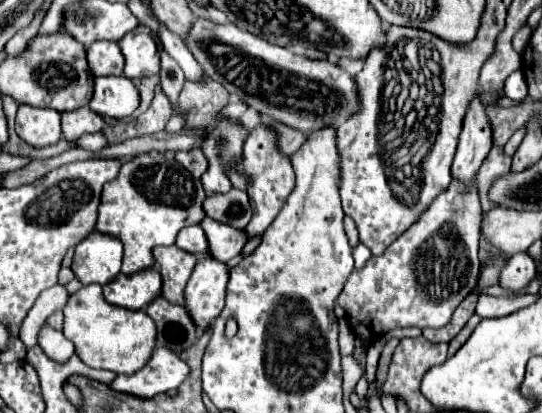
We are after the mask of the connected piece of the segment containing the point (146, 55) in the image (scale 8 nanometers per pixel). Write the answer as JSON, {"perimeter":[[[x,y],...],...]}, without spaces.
{"perimeter":[[[138,26],[136,30],[128,32],[118,44],[126,60],[124,76],[144,78],[160,72],[162,44],[148,26]]]}

